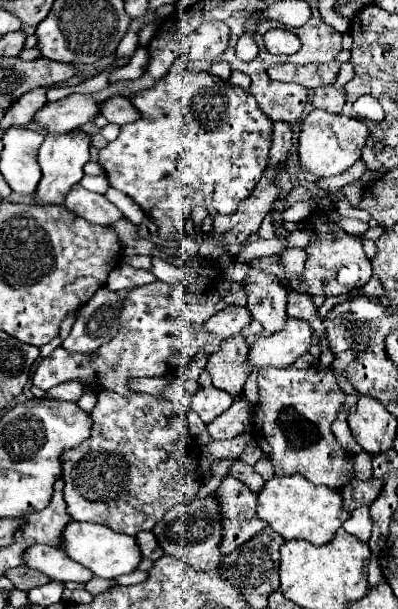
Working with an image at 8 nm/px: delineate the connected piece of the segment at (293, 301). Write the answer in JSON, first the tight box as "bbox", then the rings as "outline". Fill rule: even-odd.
{"bbox":[288,293,328,351],"outline":[[[288,293],[288,317],[298,317],[298,319],[308,321],[314,329],[314,335],[320,337],[320,349],[328,351],[326,331],[324,331],[324,325],[316,313],[312,297],[304,297],[302,293]]]}

